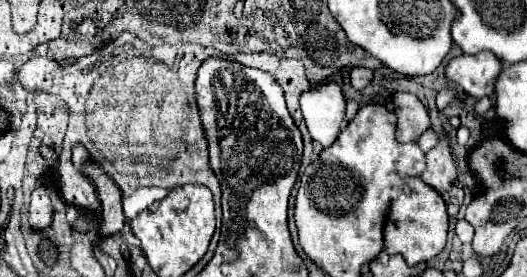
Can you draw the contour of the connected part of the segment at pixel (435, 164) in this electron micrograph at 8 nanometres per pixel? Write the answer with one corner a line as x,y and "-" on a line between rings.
440,138
438,144
426,154
426,170
422,180
444,198
448,214
456,216
464,200
464,188
458,182
448,138

